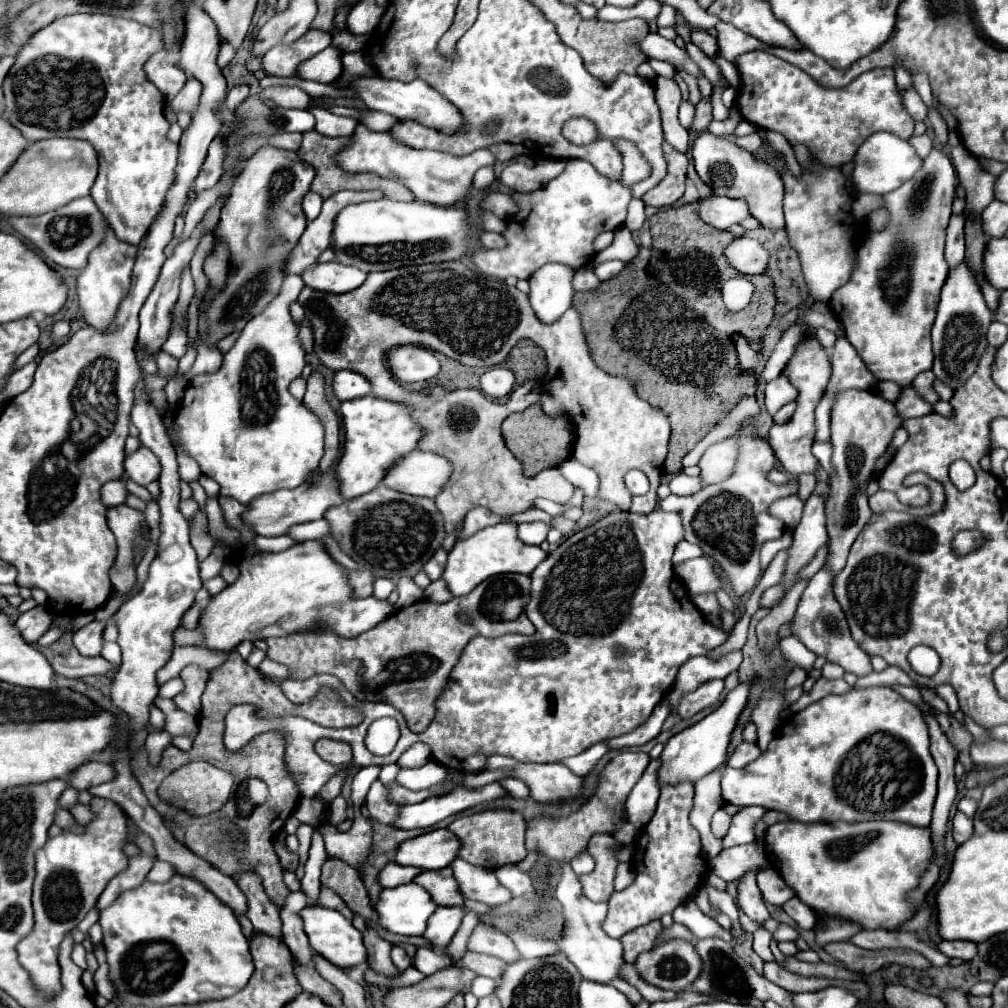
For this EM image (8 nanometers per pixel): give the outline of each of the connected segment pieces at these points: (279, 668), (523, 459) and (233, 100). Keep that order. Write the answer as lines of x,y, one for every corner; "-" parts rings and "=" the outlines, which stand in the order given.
268,657
259,665
259,670
271,677
287,679
290,676
290,671
286,666
278,664
=
536,403
536,405
528,407
526,411
518,413
518,415
510,415
502,423
502,437
506,441
506,447
524,465
524,475
534,477
536,473
540,473
544,469
556,467
560,461
564,461
570,455
570,449
572,449
572,443
574,443
574,431
572,429
574,427
572,427
572,423
566,415
550,417
=
234,85
230,91
228,91
228,95
226,95
226,99
224,105
226,109
230,109
230,111
234,111
234,107
238,105
238,103
242,103
242,99
246,99
248,97
248,85

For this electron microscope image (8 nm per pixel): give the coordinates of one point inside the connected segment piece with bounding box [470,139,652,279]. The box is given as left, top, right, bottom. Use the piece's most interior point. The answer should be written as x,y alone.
551,224

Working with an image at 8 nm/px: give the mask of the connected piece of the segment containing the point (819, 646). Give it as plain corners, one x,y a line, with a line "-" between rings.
820,569
814,579
810,579
806,591
803,592
800,602
797,606
794,618
791,622
791,628
798,636
799,640
816,655
824,655
828,661
834,661
842,665
846,671
862,677
872,673
872,663
870,657
854,643
846,617
834,599
832,593
832,579
826,569

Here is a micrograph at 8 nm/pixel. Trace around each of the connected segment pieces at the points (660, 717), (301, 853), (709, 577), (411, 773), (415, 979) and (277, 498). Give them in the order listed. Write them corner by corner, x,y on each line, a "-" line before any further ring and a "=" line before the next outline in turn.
662,699
662,701
654,707
654,711
652,711
652,715
646,719
646,723
642,723
640,727
636,727
634,731
630,731
628,735
610,739
610,741
608,741
608,747
610,747
610,749
624,749
624,747
636,747
646,744
659,735
668,715
670,715
670,707
666,707
666,699
=
302,823
296,831
296,837
300,841
300,849
298,849
298,857
300,857
300,865
304,865
306,861
306,855
308,855
308,849
310,849
310,837
312,837
312,827
=
706,555
690,559
690,561
684,561
680,565
674,565
674,573
686,585
690,595
714,593
716,589
720,589
724,585
722,579
714,571
712,559
706,557
=
428,761
424,767
400,768
396,781
412,791
442,787
448,783
448,771
440,763
=
408,967
406,971
404,971
404,975
396,981
396,985
414,985
414,983
420,983
422,979
426,979
426,975
422,975
418,969
414,969
414,967
=
324,473
322,481
318,483
302,483
296,489
282,489
274,493
260,495
248,503
248,511
242,515
242,521
256,533
256,535
284,535
290,525
308,523
322,519
324,511
332,505
342,503
344,499
338,495
338,483
332,473

